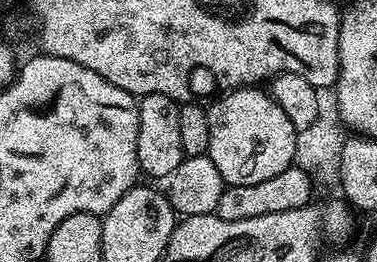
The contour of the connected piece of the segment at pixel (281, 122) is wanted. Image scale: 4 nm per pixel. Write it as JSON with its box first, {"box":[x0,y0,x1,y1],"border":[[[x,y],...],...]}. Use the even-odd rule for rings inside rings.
{"box":[207,86,296,186],"border":[[[240,86],[224,91],[223,97],[207,108],[207,157],[221,170],[224,185],[253,186],[253,182],[265,182],[265,178],[273,178],[273,174],[292,167],[296,128],[275,100],[259,90],[255,86]]]}

